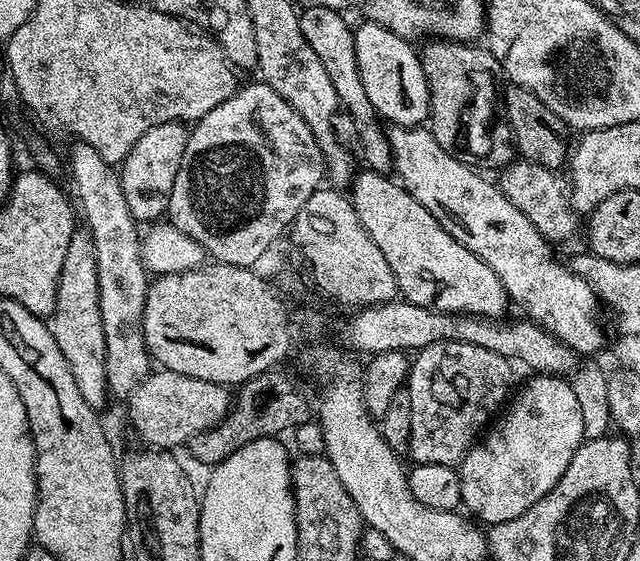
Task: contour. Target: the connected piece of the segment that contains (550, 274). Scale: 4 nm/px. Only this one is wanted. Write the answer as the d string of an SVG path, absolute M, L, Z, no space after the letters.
M402 133L396 139L395 151L397 174L405 181L404 189L416 202L423 204L423 208L427 208L427 212L431 212L431 216L435 216L435 220L439 220L439 224L443 224L443 228L447 228L447 232L451 232L451 236L459 240L459 244L471 248L471 252L475 252L475 256L479 256L479 260L483 260L483 264L487 264L487 268L491 268L491 272L499 276L501 283L509 289L517 302L522 315L542 326L548 334L554 334L579 356L593 353L596 355L606 349L605 330L597 319L599 299L596 292L585 278L581 278L565 262L561 263L553 255L554 247L549 239L542 236L539 228L531 224L525 206L518 199L516 202L507 191L500 190L493 183L496 181L492 177L443 152L443 148L435 144L432 133Z

